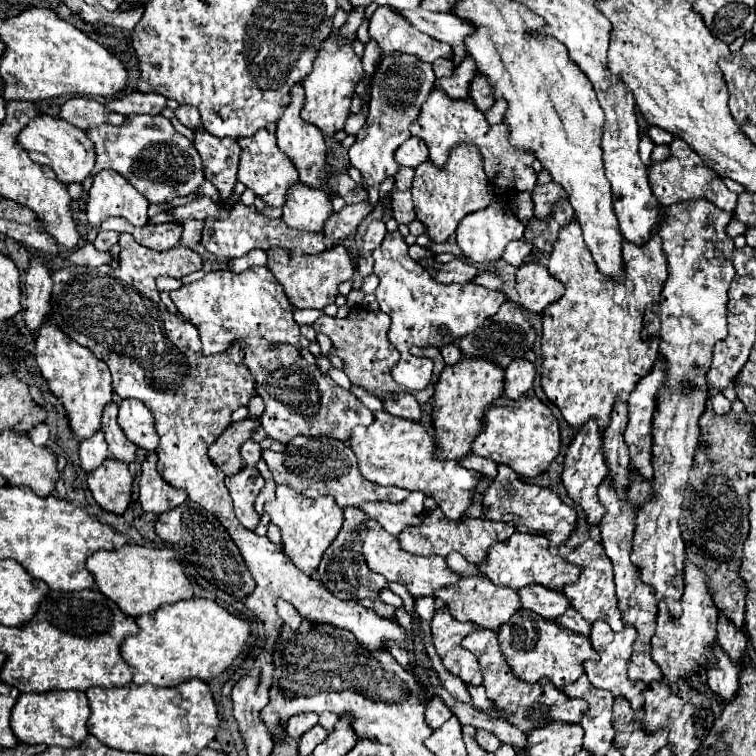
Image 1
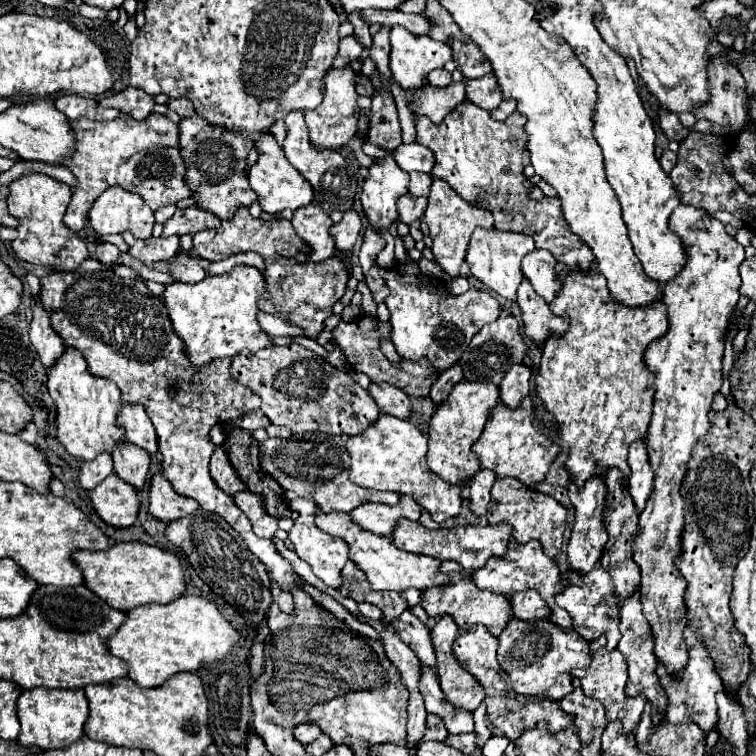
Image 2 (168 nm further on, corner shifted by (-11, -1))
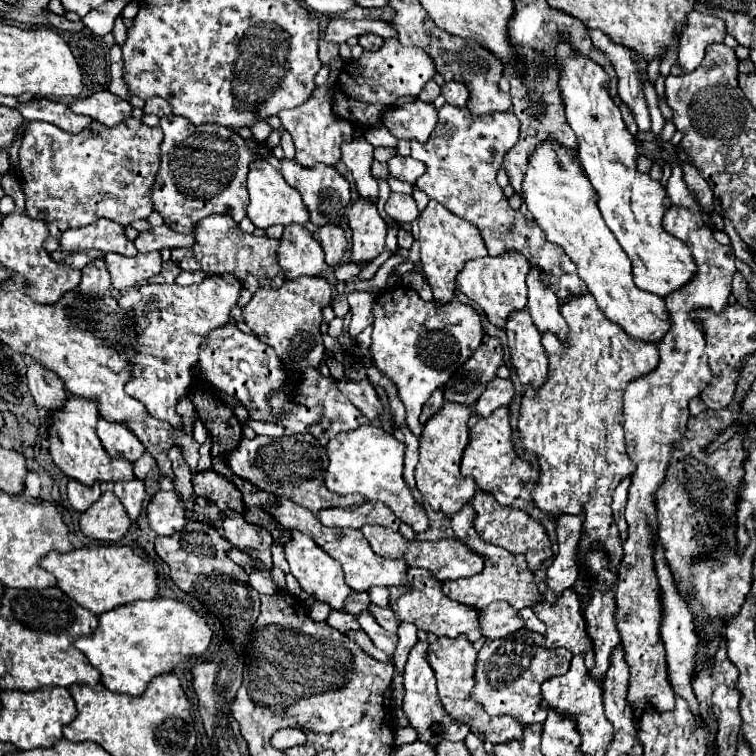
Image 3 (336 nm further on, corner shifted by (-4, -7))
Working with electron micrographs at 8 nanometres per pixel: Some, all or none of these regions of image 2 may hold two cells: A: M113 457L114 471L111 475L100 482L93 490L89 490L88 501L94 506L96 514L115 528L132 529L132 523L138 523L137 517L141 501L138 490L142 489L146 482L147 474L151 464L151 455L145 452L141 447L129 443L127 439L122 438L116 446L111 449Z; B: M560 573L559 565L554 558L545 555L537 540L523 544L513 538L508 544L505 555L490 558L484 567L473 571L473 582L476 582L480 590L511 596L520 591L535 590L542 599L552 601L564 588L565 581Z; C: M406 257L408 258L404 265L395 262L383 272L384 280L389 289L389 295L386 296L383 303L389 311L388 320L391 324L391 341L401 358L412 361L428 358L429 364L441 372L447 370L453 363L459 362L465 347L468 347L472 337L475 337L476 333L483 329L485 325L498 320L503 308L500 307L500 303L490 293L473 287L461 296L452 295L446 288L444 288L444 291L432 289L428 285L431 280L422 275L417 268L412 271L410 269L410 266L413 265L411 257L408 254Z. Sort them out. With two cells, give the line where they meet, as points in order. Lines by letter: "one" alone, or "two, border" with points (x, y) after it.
A: two, border (113, 471), (125, 481), (137, 490)
B: one
C: one

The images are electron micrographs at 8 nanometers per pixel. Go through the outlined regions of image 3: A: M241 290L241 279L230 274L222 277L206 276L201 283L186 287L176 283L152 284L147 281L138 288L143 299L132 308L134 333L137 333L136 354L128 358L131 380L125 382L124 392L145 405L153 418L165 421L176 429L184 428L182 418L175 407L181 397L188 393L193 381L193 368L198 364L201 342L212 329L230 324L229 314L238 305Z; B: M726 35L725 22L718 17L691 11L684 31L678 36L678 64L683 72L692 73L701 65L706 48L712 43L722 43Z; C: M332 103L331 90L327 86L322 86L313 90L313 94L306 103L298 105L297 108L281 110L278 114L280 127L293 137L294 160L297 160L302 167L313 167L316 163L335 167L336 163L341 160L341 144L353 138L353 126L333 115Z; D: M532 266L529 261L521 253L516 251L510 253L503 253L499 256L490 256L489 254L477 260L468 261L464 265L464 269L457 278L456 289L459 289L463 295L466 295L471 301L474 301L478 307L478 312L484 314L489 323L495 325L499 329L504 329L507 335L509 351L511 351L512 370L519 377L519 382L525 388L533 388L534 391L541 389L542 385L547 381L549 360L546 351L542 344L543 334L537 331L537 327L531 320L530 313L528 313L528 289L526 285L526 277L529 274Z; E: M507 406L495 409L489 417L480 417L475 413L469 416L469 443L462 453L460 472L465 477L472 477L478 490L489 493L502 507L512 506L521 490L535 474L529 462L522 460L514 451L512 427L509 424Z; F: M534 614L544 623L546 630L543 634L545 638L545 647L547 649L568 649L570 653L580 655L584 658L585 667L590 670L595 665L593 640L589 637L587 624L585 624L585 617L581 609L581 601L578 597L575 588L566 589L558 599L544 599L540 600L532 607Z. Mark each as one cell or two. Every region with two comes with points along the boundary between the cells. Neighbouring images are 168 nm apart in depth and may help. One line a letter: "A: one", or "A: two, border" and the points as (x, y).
A: one
B: one
C: one
D: two, border (525, 310), (514, 310), (506, 318), (504, 328)
E: one
F: one

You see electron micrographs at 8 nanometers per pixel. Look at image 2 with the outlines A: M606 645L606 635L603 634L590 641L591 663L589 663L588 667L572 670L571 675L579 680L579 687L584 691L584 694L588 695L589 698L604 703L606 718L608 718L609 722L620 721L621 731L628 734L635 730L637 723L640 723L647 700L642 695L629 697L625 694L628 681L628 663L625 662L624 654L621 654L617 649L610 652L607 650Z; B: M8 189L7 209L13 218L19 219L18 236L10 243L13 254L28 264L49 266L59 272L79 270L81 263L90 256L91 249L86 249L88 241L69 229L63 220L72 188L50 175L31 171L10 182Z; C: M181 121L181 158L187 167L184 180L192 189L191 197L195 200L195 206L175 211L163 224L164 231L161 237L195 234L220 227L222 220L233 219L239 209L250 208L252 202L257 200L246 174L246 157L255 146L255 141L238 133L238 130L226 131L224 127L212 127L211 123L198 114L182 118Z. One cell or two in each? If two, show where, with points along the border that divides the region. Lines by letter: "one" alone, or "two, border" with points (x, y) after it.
A: one
B: one
C: two, border (195, 206), (210, 210), (222, 219)

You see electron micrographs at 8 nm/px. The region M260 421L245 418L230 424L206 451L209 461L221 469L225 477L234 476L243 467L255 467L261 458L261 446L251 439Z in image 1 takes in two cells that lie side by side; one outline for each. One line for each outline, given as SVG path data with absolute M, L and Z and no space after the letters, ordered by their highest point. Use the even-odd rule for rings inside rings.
M249 417L232 423L207 449L209 461L213 462L214 466L218 466L225 477L234 476L246 467L241 457L240 446L245 440L251 439L253 431L258 427L260 421Z
M245 440L240 446L241 457L246 466L255 467L261 458L261 446L255 440Z

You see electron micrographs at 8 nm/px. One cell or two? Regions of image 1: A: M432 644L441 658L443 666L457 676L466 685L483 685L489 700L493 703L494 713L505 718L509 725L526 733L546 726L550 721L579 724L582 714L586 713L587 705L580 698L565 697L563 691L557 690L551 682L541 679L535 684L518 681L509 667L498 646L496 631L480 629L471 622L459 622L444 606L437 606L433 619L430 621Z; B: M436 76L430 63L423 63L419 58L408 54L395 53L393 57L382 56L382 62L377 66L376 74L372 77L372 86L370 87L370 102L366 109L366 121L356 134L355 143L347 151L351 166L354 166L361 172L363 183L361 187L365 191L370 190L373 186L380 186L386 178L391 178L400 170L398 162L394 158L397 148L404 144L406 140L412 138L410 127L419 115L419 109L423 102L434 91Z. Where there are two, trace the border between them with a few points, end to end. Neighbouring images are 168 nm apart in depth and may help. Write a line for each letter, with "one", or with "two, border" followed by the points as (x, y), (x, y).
A: two, border (478, 628), (473, 629), (460, 643), (477, 660), (482, 684)
B: one

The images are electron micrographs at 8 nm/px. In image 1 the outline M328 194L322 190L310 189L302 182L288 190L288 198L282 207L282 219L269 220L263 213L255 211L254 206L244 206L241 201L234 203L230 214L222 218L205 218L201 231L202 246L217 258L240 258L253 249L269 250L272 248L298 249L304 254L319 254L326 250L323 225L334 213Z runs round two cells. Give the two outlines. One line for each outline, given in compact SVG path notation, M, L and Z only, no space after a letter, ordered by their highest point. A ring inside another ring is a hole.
M302 182L288 190L288 198L282 207L282 220L289 228L302 233L321 233L323 225L334 213L328 194L310 189Z
M241 201L234 203L230 214L223 215L222 218L205 218L202 221L200 243L207 252L221 259L240 258L253 249L266 251L276 247L287 250L298 249L309 255L326 250L322 231L321 233L302 233L289 228L282 219L269 220L263 216L263 213L256 212L254 206L244 206Z

